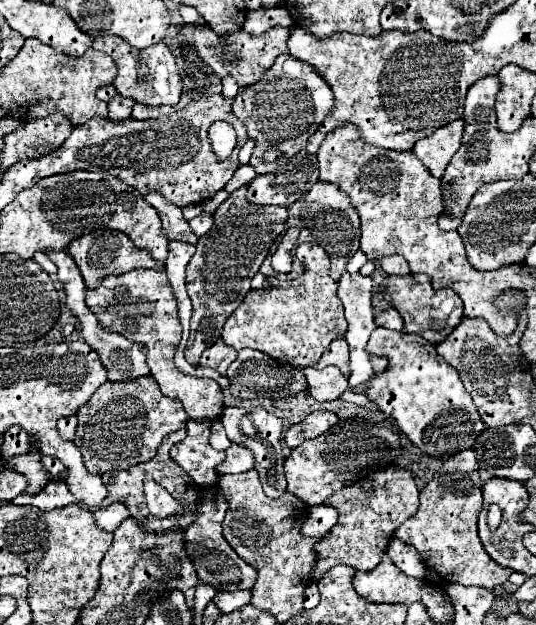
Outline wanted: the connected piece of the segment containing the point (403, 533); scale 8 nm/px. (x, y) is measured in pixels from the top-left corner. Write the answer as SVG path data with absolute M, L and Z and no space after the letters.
M466 449L444 461L442 475L436 473L432 481L426 483L426 487L420 491L418 511L394 531L394 537L416 547L424 565L436 571L438 577L442 577L442 583L476 585L500 593L508 583L512 569L494 563L494 559L490 559L490 555L484 551L476 531L480 509L482 491L476 455L472 449Z

